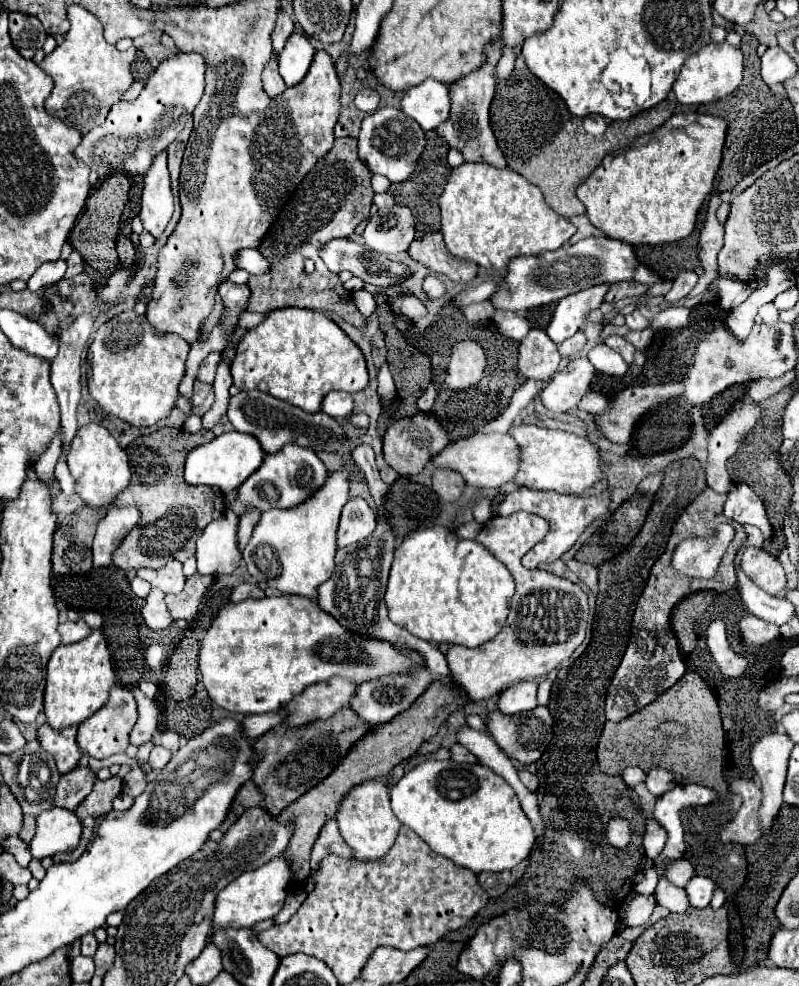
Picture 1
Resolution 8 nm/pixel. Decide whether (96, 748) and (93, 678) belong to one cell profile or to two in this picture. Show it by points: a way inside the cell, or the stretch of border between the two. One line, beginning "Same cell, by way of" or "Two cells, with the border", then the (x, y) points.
Two cells, with the border (78, 727), (85, 720), (96, 715), (101, 708), (105, 707), (112, 687), (117, 684)

